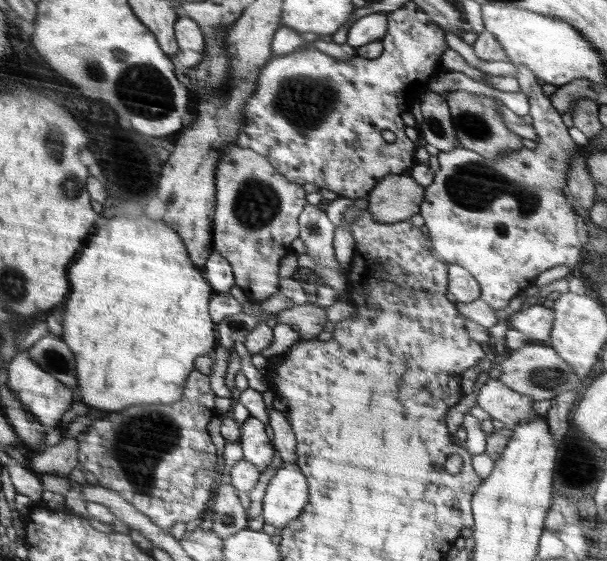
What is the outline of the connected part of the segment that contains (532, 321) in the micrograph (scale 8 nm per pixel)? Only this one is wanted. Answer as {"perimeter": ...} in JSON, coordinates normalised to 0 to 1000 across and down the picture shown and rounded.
{"perimeter":[[[890,538],[865,551],[857,542],[840,556],[839,579],[876,606],[900,610],[911,588],[913,561],[908,549]]]}

